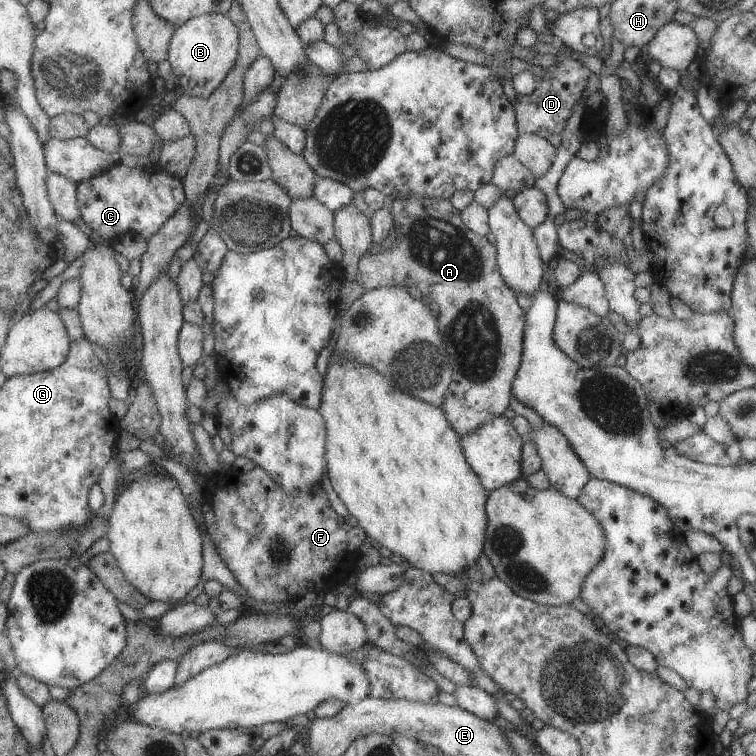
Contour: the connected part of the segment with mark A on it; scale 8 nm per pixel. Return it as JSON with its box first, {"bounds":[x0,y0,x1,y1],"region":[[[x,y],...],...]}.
{"bounds":[355,194,525,436],"region":[[[410,194],[406,196],[406,198],[392,199],[389,202],[389,207],[398,236],[390,251],[373,256],[367,254],[363,258],[360,258],[355,281],[362,285],[366,291],[381,287],[401,287],[402,289],[408,289],[414,286],[420,289],[424,297],[428,296],[428,299],[436,302],[436,304],[440,306],[440,314],[438,314],[437,317],[439,322],[439,332],[442,334],[443,344],[446,346],[448,354],[450,354],[449,362],[451,372],[453,373],[451,375],[451,384],[447,389],[448,396],[441,408],[444,410],[452,428],[454,428],[457,433],[462,436],[472,430],[475,430],[476,428],[482,427],[487,421],[490,420],[490,418],[494,416],[501,416],[510,405],[510,400],[513,398],[513,383],[516,379],[523,354],[523,339],[525,334],[524,310],[520,308],[520,304],[517,302],[516,293],[506,285],[504,278],[499,272],[497,249],[490,244],[486,237],[468,230],[468,228],[463,224],[461,212],[456,210],[448,199],[436,199],[429,197],[423,198]]]}

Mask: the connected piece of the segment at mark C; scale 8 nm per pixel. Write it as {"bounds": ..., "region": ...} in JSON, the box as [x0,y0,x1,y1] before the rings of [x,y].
{"bounds":[77,163,186,241],"region":[[[117,163],[106,172],[77,184],[81,218],[104,241],[118,241],[126,234],[136,234],[148,241],[178,212],[186,198],[182,179],[153,167],[129,168]]]}

